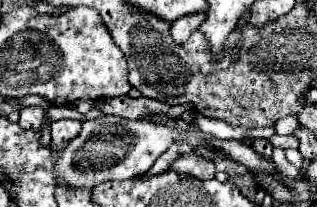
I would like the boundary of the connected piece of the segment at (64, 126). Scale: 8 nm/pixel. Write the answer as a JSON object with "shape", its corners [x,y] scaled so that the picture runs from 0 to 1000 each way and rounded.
{"shape":[[[192,575],[174,585],[161,614],[161,691],[192,720],[205,710],[230,662],[243,662],[256,633],[256,585],[230,585],[230,575]]]}

